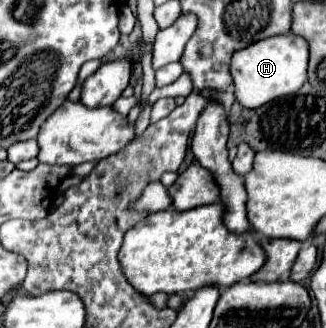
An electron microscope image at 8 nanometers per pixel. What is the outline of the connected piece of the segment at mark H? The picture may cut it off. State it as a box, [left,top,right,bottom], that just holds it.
[230,34,308,108]

